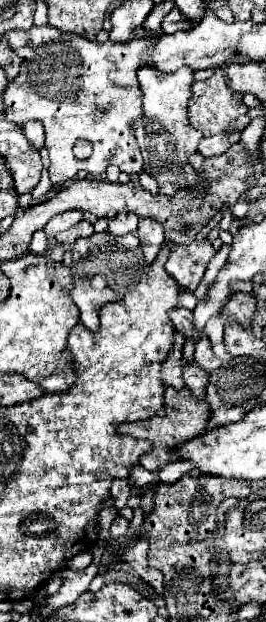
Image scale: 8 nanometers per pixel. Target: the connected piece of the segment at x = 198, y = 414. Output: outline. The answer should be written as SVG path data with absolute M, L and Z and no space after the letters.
M167 387L167 391L165 391L165 413L151 417L145 423L139 423L141 435L153 443L153 453L143 455L141 465L149 471L161 471L167 463L181 461L181 457L175 457L173 449L181 447L189 439L203 433L207 429L207 421L209 421L209 405L205 399L197 401L189 387L183 387L183 389Z

